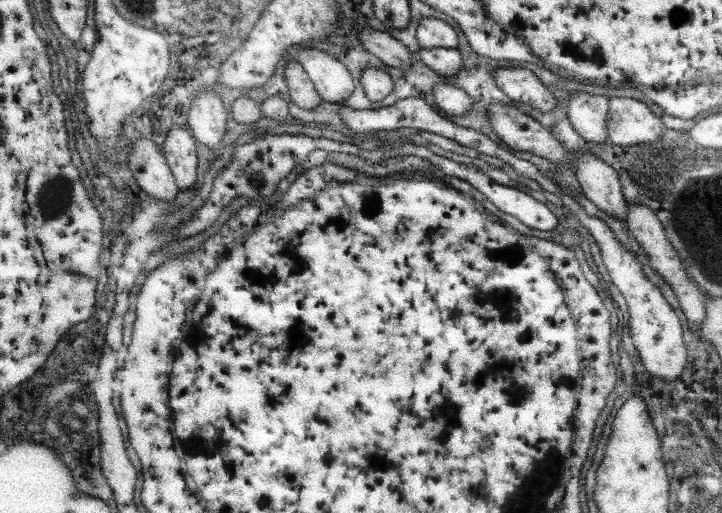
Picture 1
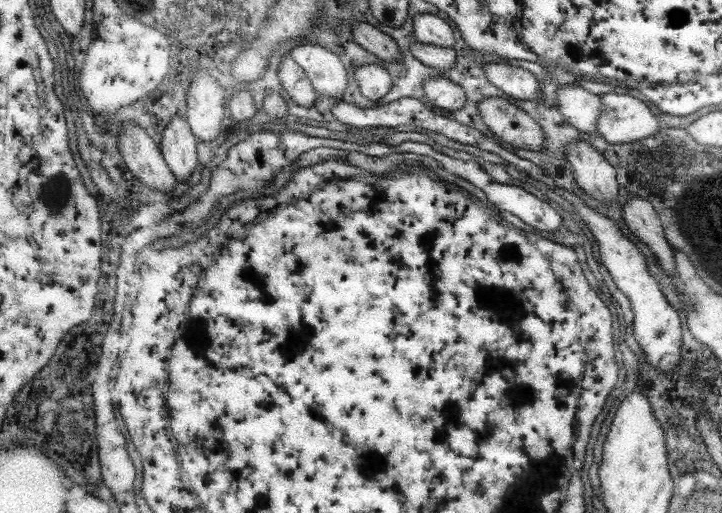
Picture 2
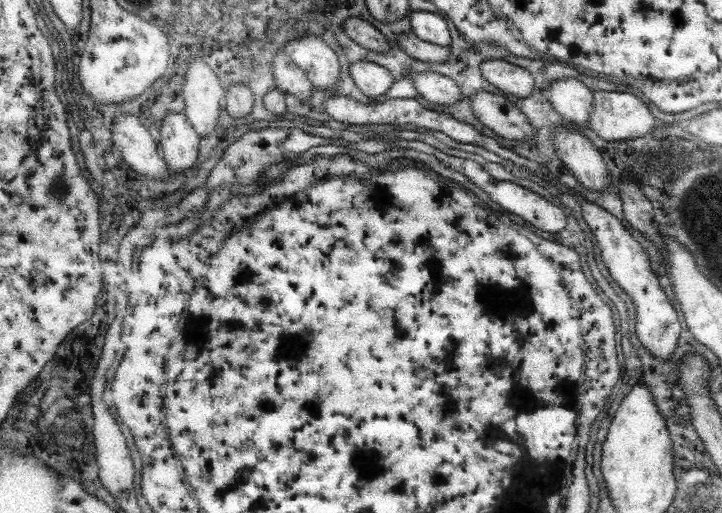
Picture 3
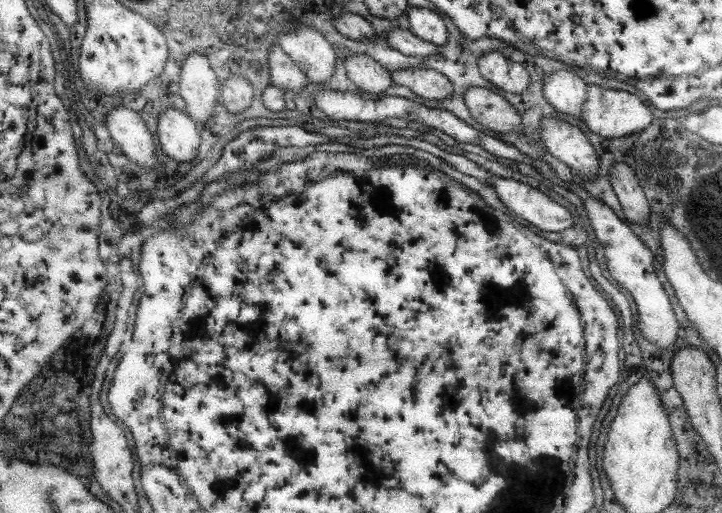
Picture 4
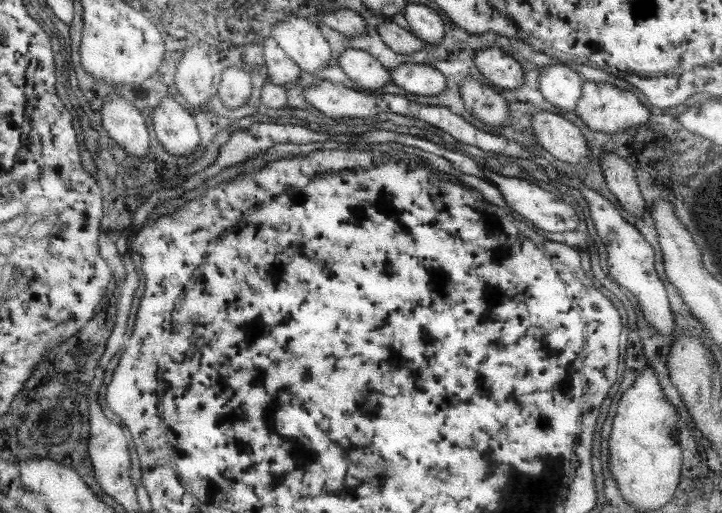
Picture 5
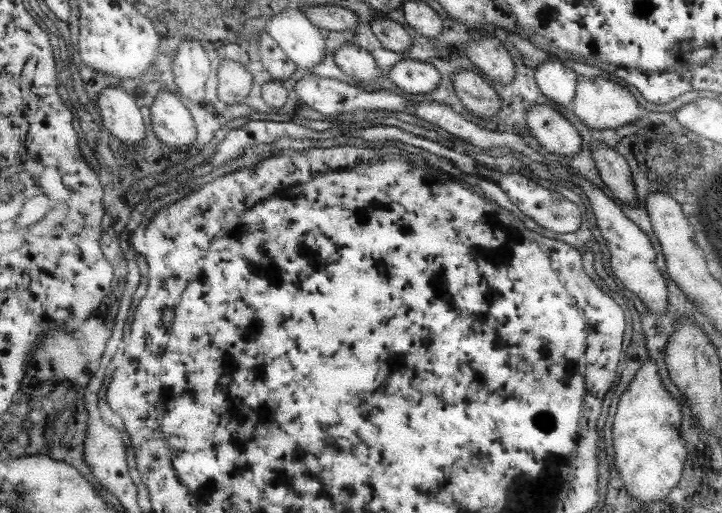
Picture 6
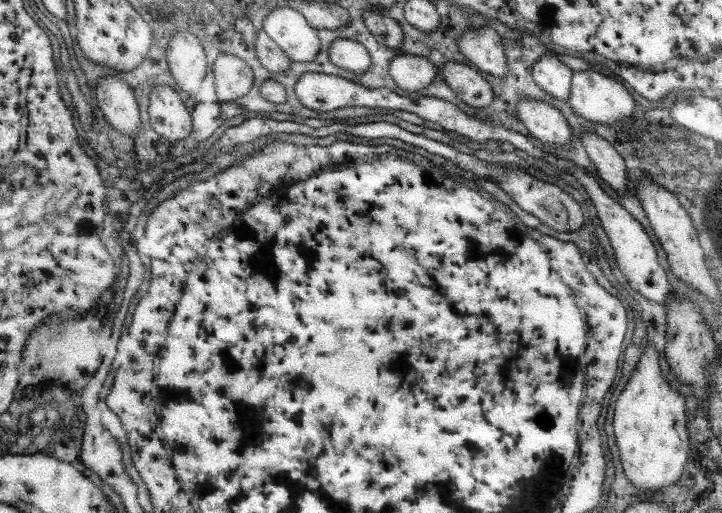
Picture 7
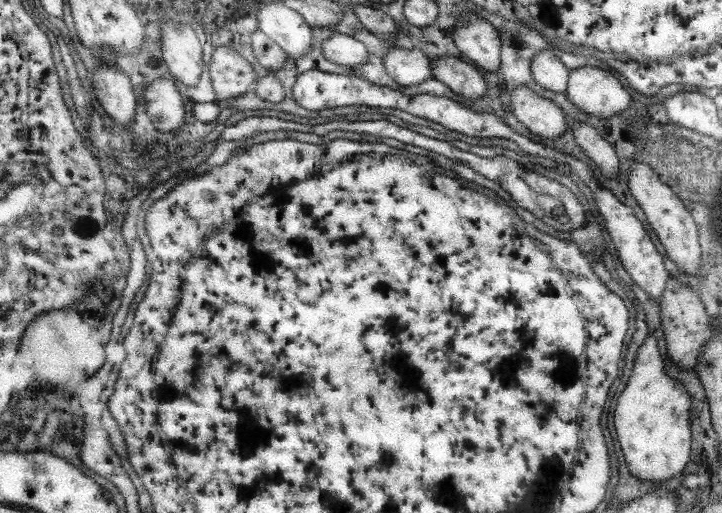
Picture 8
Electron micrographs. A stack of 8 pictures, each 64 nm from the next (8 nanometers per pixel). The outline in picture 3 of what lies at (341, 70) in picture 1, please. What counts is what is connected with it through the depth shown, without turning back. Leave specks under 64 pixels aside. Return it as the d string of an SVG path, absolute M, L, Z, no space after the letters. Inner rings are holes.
M307 34L288 42L284 51L306 71L314 89L328 90L336 86L340 78L341 66L336 52L316 34Z

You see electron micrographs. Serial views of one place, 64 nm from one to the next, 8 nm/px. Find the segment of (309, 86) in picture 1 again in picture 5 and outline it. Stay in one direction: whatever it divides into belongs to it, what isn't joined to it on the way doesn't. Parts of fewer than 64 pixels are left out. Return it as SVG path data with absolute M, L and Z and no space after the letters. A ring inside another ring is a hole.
M268 38L266 42L264 59L271 73L272 84L285 86L290 82L296 82L300 78L302 70L276 43L274 38Z

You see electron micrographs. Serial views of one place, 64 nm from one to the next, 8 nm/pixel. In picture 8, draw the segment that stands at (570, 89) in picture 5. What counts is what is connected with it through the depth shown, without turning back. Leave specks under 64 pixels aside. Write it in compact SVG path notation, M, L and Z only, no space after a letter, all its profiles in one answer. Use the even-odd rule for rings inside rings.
M546 50L532 58L532 76L546 90L566 94L570 70L556 56L556 51Z

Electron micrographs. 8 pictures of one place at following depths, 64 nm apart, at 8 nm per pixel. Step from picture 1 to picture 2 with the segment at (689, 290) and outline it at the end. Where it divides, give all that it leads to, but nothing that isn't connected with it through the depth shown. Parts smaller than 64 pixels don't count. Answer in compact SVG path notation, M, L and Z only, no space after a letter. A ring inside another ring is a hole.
M632 196L623 204L623 219L628 228L656 254L658 266L668 274L674 276L674 247L666 240L664 228L644 198Z

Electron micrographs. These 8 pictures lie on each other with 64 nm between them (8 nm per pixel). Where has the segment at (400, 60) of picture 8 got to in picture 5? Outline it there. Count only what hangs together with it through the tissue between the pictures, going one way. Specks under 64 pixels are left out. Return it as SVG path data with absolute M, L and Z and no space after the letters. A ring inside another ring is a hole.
M406 62L389 73L391 82L410 94L436 96L446 90L446 79L443 74L424 64Z

